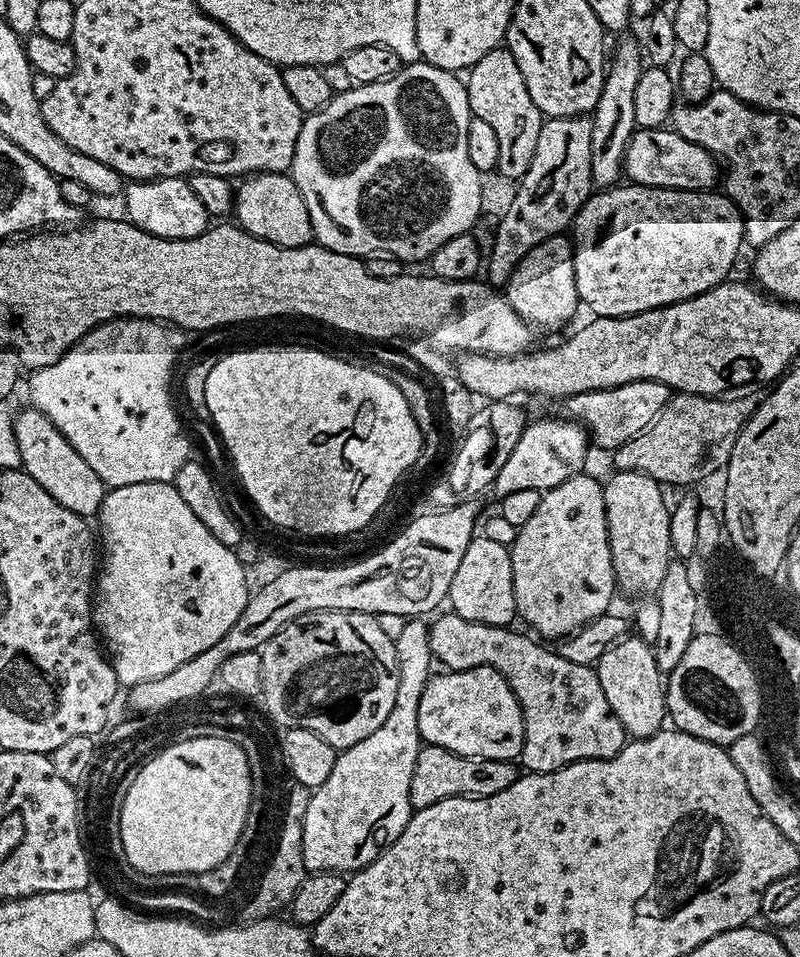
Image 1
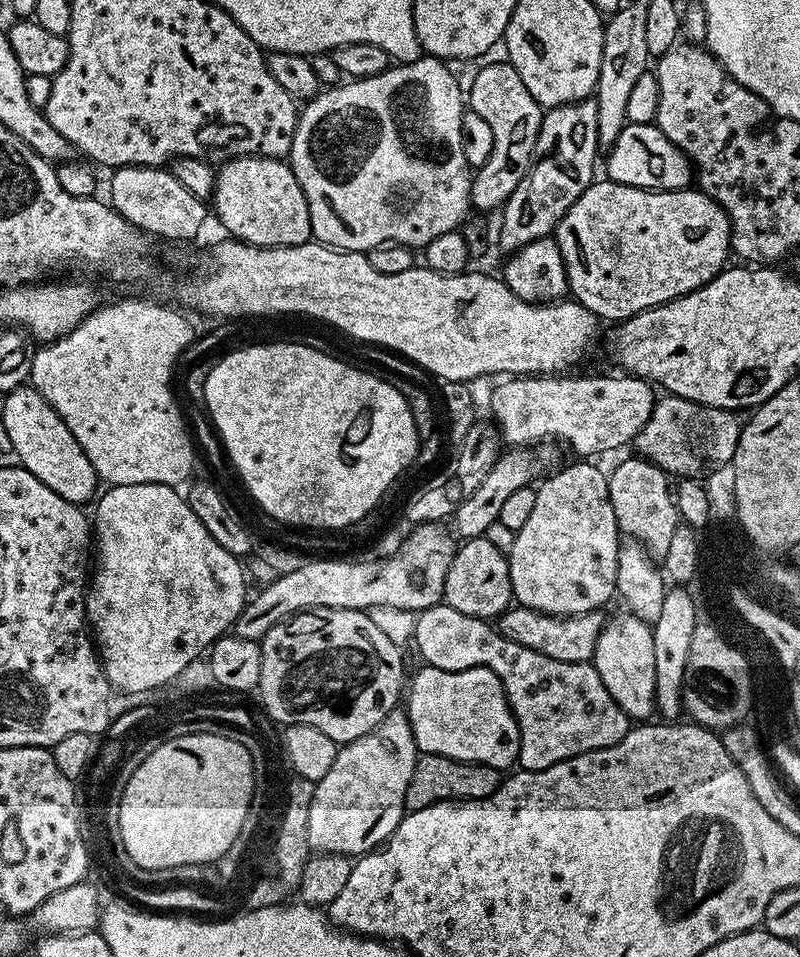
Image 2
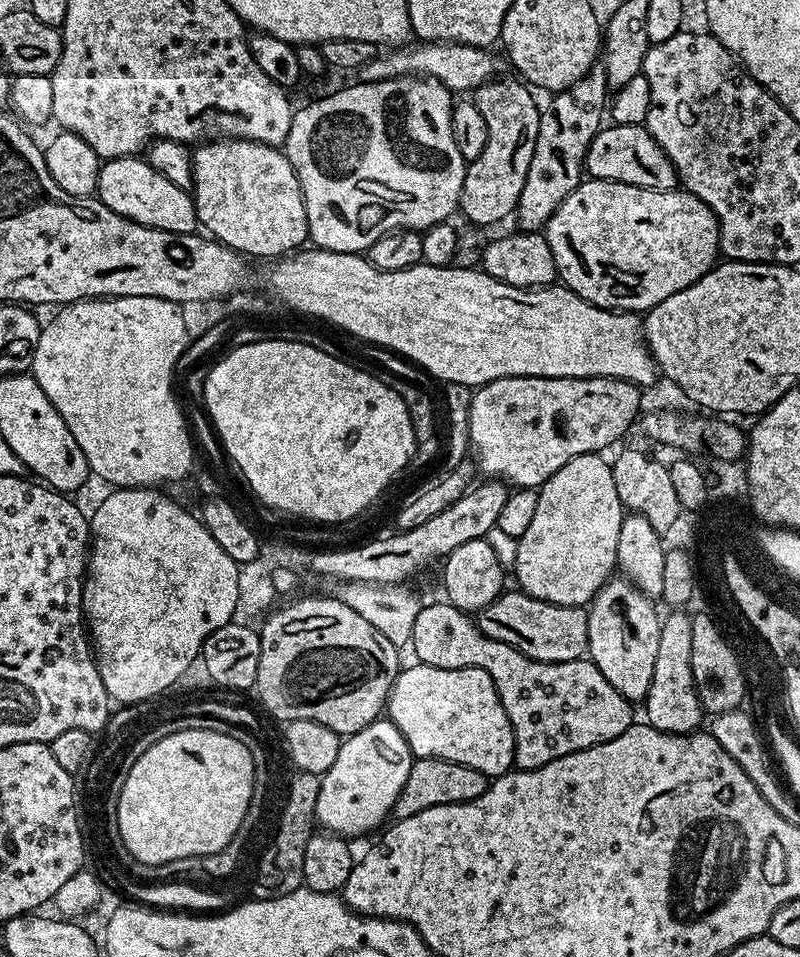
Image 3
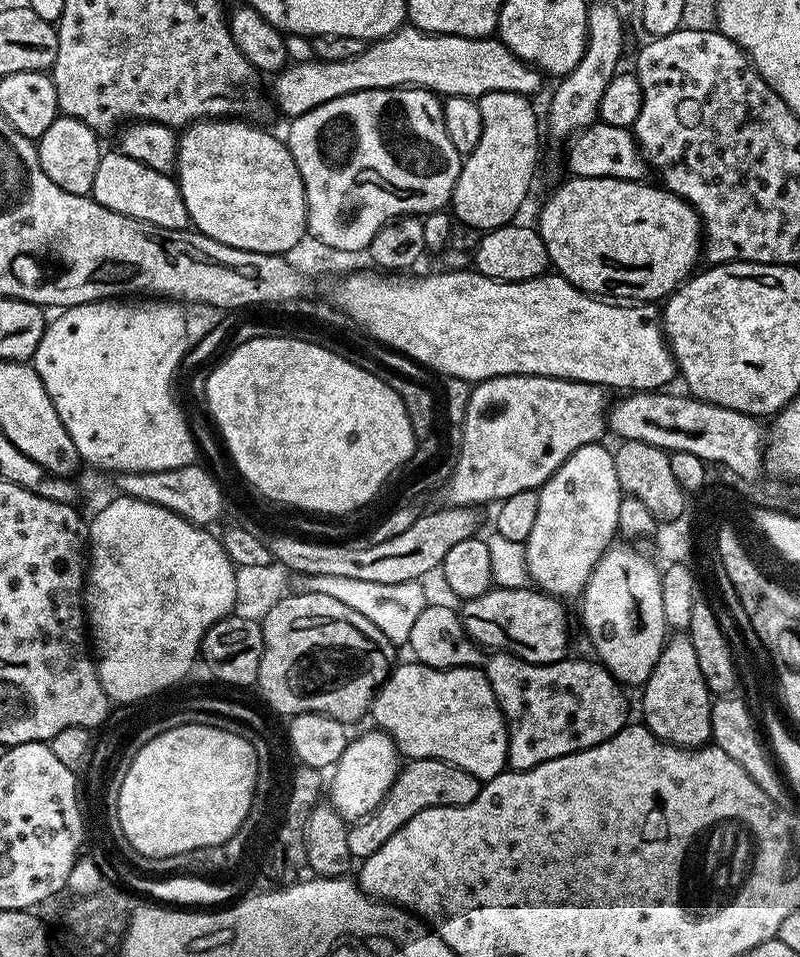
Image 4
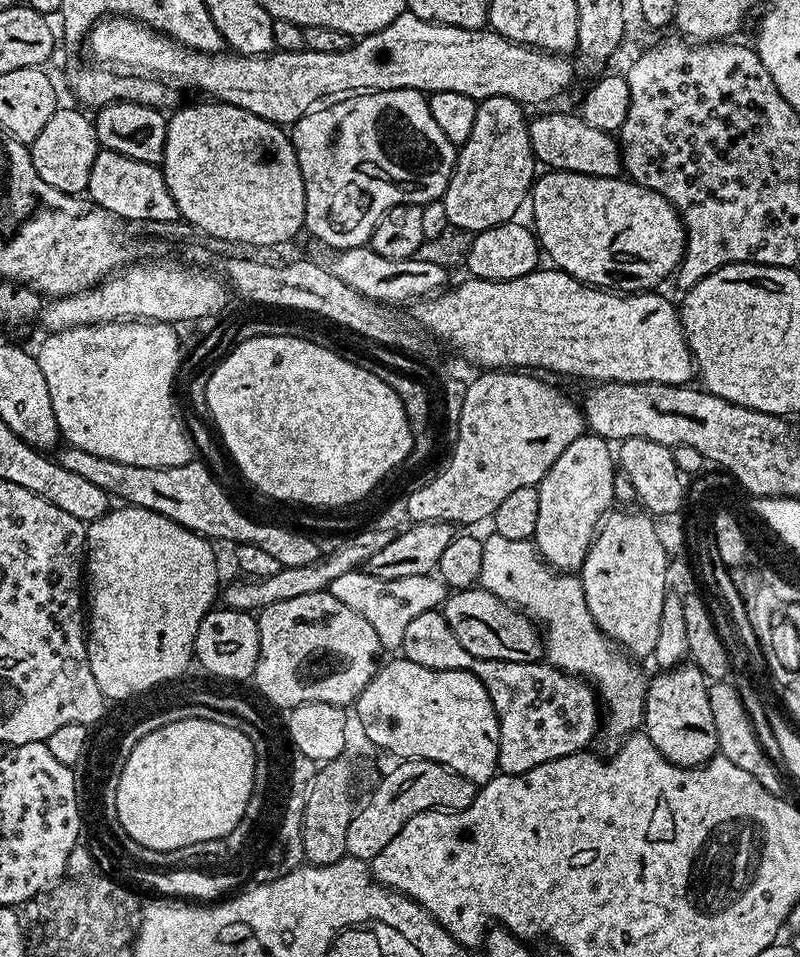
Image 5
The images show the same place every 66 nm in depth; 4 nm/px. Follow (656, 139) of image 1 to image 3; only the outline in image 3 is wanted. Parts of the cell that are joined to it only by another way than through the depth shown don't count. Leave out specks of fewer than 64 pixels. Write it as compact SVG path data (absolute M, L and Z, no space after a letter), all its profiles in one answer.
M612 124L601 127L584 155L584 170L594 180L626 182L630 186L654 188L658 192L675 189L678 184L670 158L666 158L662 146L654 142L643 124Z

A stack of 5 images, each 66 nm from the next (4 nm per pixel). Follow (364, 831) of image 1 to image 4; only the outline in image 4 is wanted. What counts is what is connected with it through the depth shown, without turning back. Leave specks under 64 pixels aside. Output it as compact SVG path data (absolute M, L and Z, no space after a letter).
M383 730L364 732L360 737L349 739L346 750L342 750L342 758L331 769L332 797L330 803L339 816L345 821L355 822L370 815L386 798L386 790L394 782L394 778L402 767L402 757L395 742Z

